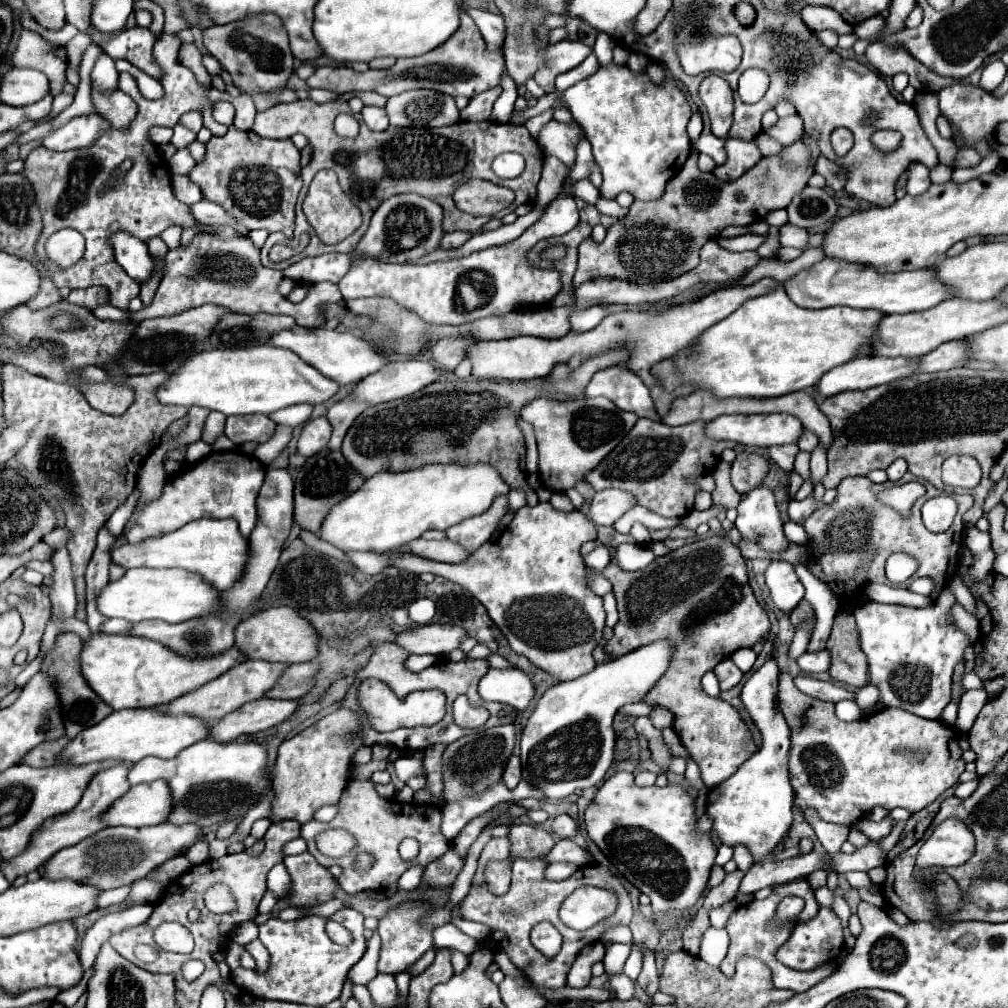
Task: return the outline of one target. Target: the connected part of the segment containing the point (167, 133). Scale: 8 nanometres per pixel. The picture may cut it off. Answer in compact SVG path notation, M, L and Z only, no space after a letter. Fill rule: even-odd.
M154 127L154 131L150 133L150 137L154 139L154 143L166 145L166 143L170 143L170 139L172 139L172 129L166 129L166 127Z

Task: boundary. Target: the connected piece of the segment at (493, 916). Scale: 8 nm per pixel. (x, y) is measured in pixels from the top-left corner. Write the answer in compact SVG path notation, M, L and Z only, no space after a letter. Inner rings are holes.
M498 837L498 839L490 839L486 843L486 847L482 849L480 857L478 857L478 871L472 879L472 887L470 887L470 893L466 895L466 899L460 903L460 917L462 919L468 919L468 921L478 921L478 923L484 923L490 927L490 935L486 941L490 941L490 949L492 951L504 951L510 961L518 967L518 969L524 969L526 967L526 975L530 977L532 983L540 985L540 987L548 987L548 989L558 989L558 987L564 987L566 985L566 975L576 959L576 955L580 953L580 949L584 945L590 945L594 941L598 941L600 933L612 925L628 925L630 919L632 919L632 903L630 903L630 897L626 893L626 889L620 885L620 881L610 875L608 869L600 867L600 865L594 865L594 867L580 867L572 877L564 879L564 881L552 881L546 877L546 867L548 867L548 859L546 855L542 857L532 857L532 859L524 859L524 857L516 857L514 859L514 879L512 879L512 885L510 885L510 891L502 897L494 897L492 893L486 891L484 887L484 879L482 879L482 871L484 871L484 865L490 861L490 859L508 859L512 857L510 855L510 839L508 837ZM582 885L592 885L592 887L608 887L610 891L614 891L618 895L618 907L616 907L616 913L610 915L608 919L596 923L592 929L586 929L586 931L576 931L576 929L570 929L568 925L564 925L558 917L558 909L562 905L562 901L572 893L576 891L578 887ZM510 909L512 913L506 915L504 911ZM540 921L550 921L564 937L564 943L562 943L562 951L554 957L554 959L546 959L540 951L536 951L536 947L530 943L530 929L540 923Z

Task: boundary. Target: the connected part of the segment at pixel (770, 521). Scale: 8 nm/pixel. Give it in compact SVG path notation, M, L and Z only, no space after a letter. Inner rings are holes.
M764 483L744 493L744 499L736 509L736 529L746 539L756 539L766 551L782 551L790 545L782 531L782 521L774 503L774 495Z

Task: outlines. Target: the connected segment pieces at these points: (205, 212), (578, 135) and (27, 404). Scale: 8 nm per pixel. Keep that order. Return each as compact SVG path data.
M198 201L194 205L190 205L190 213L196 219L196 223L200 225L228 225L238 229L242 235L246 235L246 227L238 227L238 223L234 223L234 219L230 219L230 215L226 215L226 211L222 207L218 207L218 203L210 203L210 201Z
M552 119L542 127L538 135L538 143L540 147L544 147L546 155L558 157L568 169L572 169L576 163L576 145L582 137L584 131L576 121L563 123Z
M12 363L4 365L4 417L10 425L28 417L38 417L40 423L30 431L26 445L16 453L18 467L26 473L32 487L40 487L54 497L64 511L64 527L70 531L68 553L74 563L78 611L76 617L86 621L84 611L84 571L96 547L96 533L110 519L114 509L126 503L136 487L142 461L158 447L162 433L174 421L186 415L186 407L162 407L154 399L154 391L166 373L150 373L124 377L122 383L134 389L134 403L120 417L104 415L92 409L78 385L60 383L34 375Z

